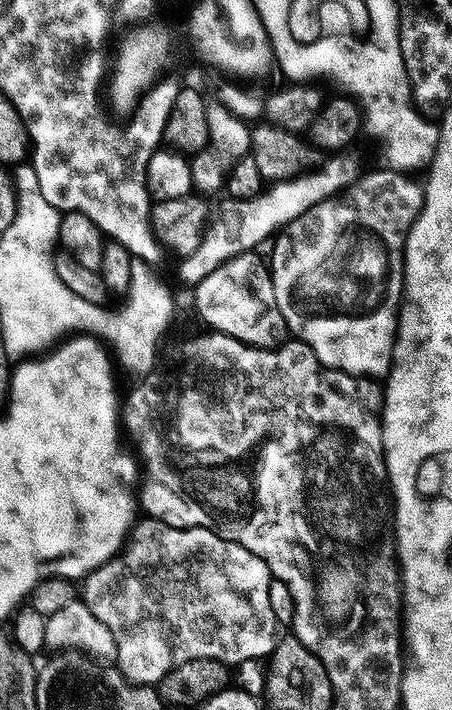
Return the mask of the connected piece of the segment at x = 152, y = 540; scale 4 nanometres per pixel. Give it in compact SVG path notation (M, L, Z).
M140 518L133 523L122 547L112 557L98 566L93 572L89 572L82 580L82 599L84 604L114 634L114 646L116 647L115 667L120 669L125 680L130 684L142 684L145 686L159 685L160 680L167 672L182 666L182 662L190 662L198 658L210 658L229 666L235 666L238 662L246 662L246 658L259 660L272 655L278 639L278 623L270 606L270 586L273 582L271 570L258 558L258 554L250 554L246 546L230 542L218 534L211 532L209 528L172 528L163 524L161 520Z

